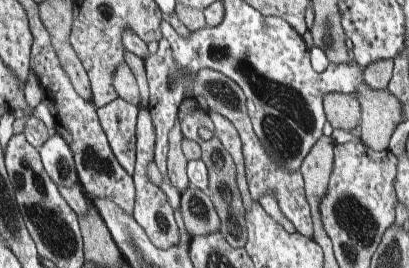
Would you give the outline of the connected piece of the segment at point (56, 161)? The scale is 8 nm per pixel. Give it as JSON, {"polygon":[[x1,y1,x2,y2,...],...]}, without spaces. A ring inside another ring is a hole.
{"polygon":[[52,132,39,150,46,171,52,176,54,183,64,187,79,185,73,153,60,134]]}

